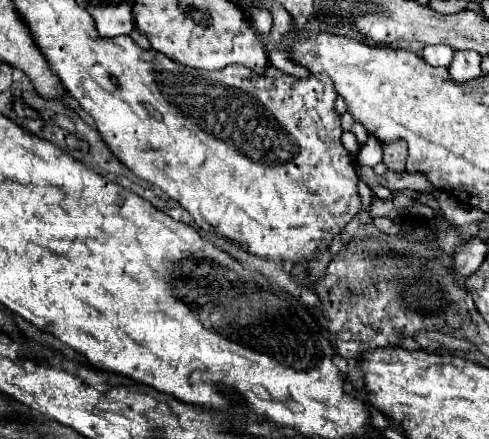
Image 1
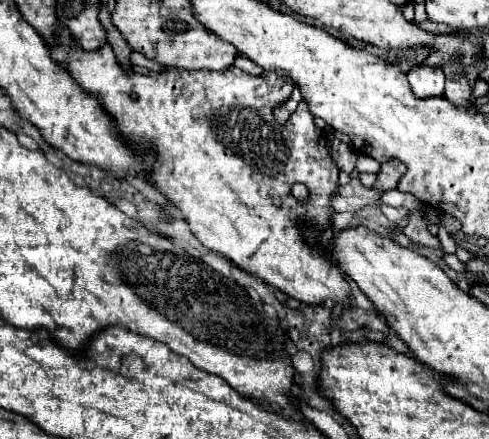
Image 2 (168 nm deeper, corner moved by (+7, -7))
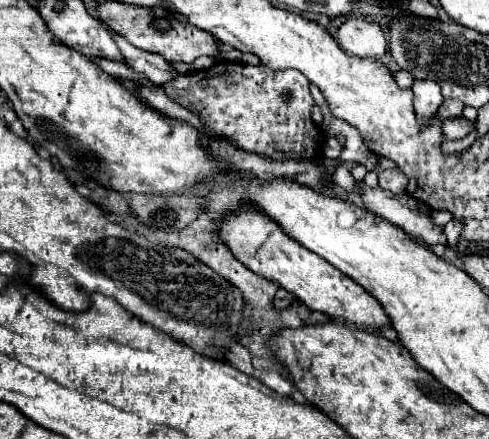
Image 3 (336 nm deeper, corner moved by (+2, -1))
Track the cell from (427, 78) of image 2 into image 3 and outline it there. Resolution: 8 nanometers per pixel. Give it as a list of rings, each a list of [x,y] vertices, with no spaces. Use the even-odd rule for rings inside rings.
[[[414,81],[412,91],[414,91],[414,109],[418,113],[418,119],[420,123],[426,125],[436,115],[442,103],[440,85],[436,81]]]

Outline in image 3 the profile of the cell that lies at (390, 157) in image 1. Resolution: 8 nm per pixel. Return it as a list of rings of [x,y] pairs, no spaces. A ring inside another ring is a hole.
[[[394,167],[394,169],[384,169],[380,175],[378,175],[378,183],[382,189],[386,191],[392,191],[392,193],[404,193],[406,191],[406,185],[408,185],[408,179],[406,175]]]

